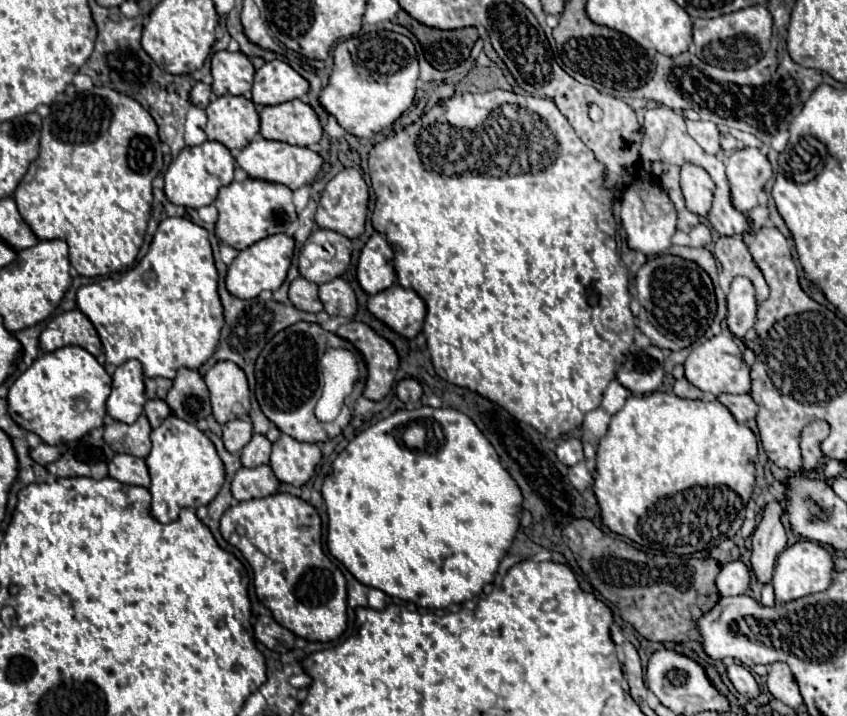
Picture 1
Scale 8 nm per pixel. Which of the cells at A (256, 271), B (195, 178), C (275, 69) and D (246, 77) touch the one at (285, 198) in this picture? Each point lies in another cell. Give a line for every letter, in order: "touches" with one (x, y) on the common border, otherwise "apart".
A: touches (261, 239)
B: touches (220, 188)
C: apart
D: apart

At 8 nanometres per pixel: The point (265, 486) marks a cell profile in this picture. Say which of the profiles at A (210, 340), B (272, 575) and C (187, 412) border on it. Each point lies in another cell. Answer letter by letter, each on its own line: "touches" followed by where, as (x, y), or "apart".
A: apart
B: touches (256, 497)
C: apart

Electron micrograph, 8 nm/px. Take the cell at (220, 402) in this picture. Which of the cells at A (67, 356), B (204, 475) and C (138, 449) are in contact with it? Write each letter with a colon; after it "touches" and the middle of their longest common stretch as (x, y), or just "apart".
A: apart
B: apart
C: apart

